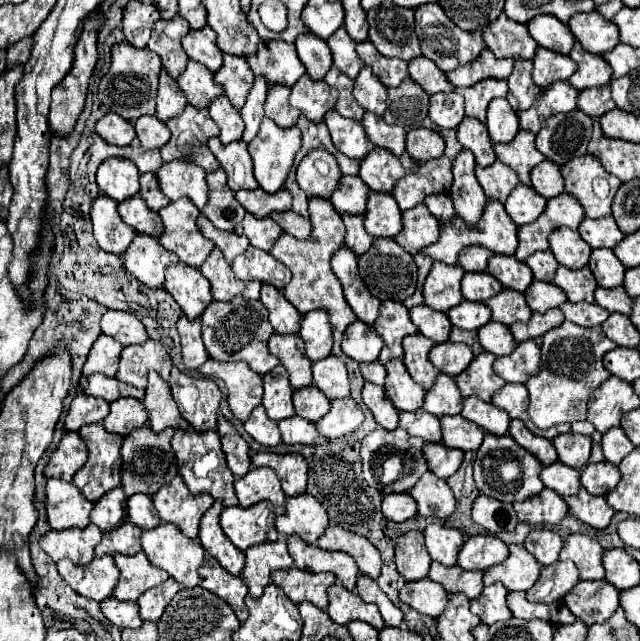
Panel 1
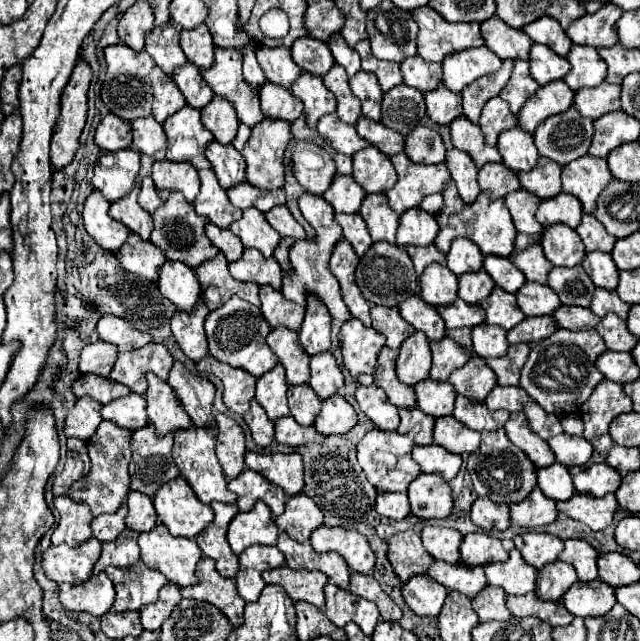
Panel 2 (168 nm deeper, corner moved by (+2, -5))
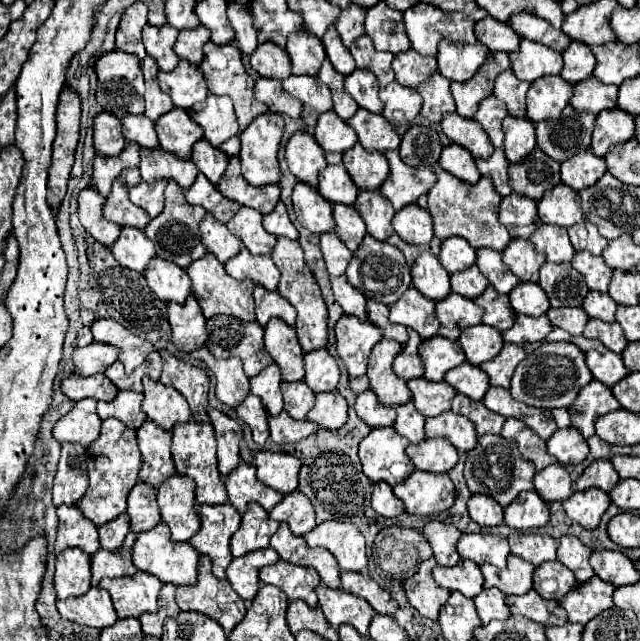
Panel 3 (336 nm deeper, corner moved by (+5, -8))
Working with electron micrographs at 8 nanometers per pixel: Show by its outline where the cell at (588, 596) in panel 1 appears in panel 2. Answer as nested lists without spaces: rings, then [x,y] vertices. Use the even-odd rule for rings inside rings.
[[[601,579],[589,583],[577,581],[563,595],[563,605],[575,617],[601,617],[615,605],[615,589]]]

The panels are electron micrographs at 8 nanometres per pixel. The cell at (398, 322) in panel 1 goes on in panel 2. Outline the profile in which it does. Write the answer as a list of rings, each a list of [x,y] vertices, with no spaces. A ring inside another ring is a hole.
[[[375,305],[371,309],[371,319],[373,319],[373,329],[383,333],[387,337],[387,347],[399,349],[401,343],[415,331],[401,315],[397,307],[387,307],[387,305]]]

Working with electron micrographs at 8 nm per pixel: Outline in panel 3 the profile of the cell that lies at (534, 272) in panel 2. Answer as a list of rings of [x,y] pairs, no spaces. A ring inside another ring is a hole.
[[[514,238],[508,244],[508,248],[502,252],[502,260],[522,282],[536,282],[538,270],[546,262],[546,258],[538,254],[528,240],[520,238]]]

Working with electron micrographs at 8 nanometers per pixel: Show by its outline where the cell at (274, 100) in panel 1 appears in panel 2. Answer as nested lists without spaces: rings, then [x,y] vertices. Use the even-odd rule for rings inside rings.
[[[265,81],[263,89],[259,89],[259,97],[265,117],[283,119],[291,123],[303,113],[303,103],[289,89],[283,89],[275,83]]]

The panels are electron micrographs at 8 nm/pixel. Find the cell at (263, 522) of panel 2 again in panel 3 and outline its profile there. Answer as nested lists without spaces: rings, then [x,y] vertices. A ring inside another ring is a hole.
[[[248,504],[248,512],[242,516],[242,524],[230,540],[232,556],[244,556],[252,550],[268,548],[270,536],[276,532],[276,528],[278,522],[272,520],[260,504]]]

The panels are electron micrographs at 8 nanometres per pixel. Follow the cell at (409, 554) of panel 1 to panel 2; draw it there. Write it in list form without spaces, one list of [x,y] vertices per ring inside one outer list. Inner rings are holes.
[[[409,529],[403,533],[395,533],[387,543],[387,557],[397,573],[397,577],[405,583],[411,575],[427,573],[429,565],[435,561],[421,545],[421,537],[417,531]]]

